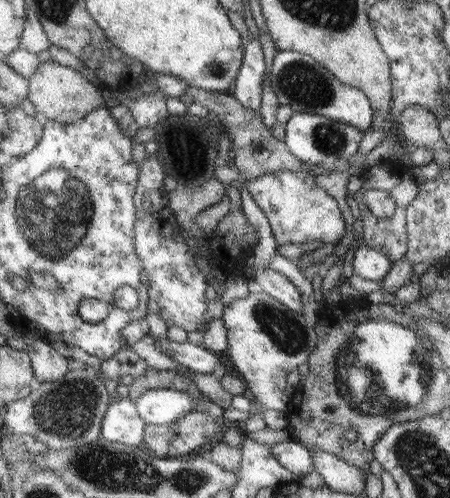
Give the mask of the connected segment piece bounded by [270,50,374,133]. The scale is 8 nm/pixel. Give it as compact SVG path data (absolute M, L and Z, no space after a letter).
M277 51L272 62L272 70L270 70L270 84L274 94L280 105L290 106L295 112L318 114L332 120L340 120L340 122L351 124L352 127L359 128L366 133L371 128L372 116L374 110L371 106L370 99L365 92L358 88L344 84L338 80L327 68L324 68L319 62L316 62L311 56L300 54L294 51Z

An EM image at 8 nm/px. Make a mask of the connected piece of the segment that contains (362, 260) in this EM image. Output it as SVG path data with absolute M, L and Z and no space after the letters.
M361 244L354 253L352 266L356 276L380 283L390 270L391 260L383 252Z

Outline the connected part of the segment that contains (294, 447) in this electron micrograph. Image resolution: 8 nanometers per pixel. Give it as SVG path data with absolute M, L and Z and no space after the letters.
M287 440L276 443L270 447L270 451L272 457L293 474L294 482L302 480L305 474L316 470L312 465L312 452L301 442Z

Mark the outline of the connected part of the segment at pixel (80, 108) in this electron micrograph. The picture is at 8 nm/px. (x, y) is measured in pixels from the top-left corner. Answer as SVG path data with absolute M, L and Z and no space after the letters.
M52 60L41 62L29 78L28 100L36 107L38 116L60 124L74 124L94 109L106 106L99 84L91 83L73 68Z

